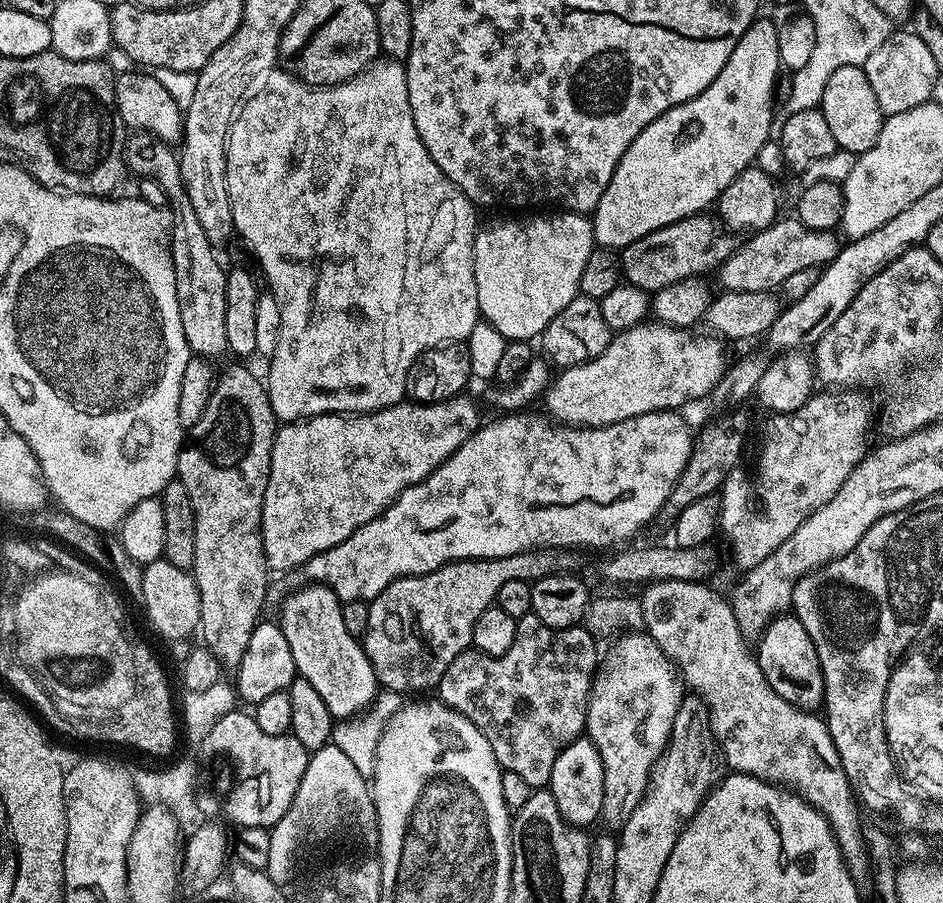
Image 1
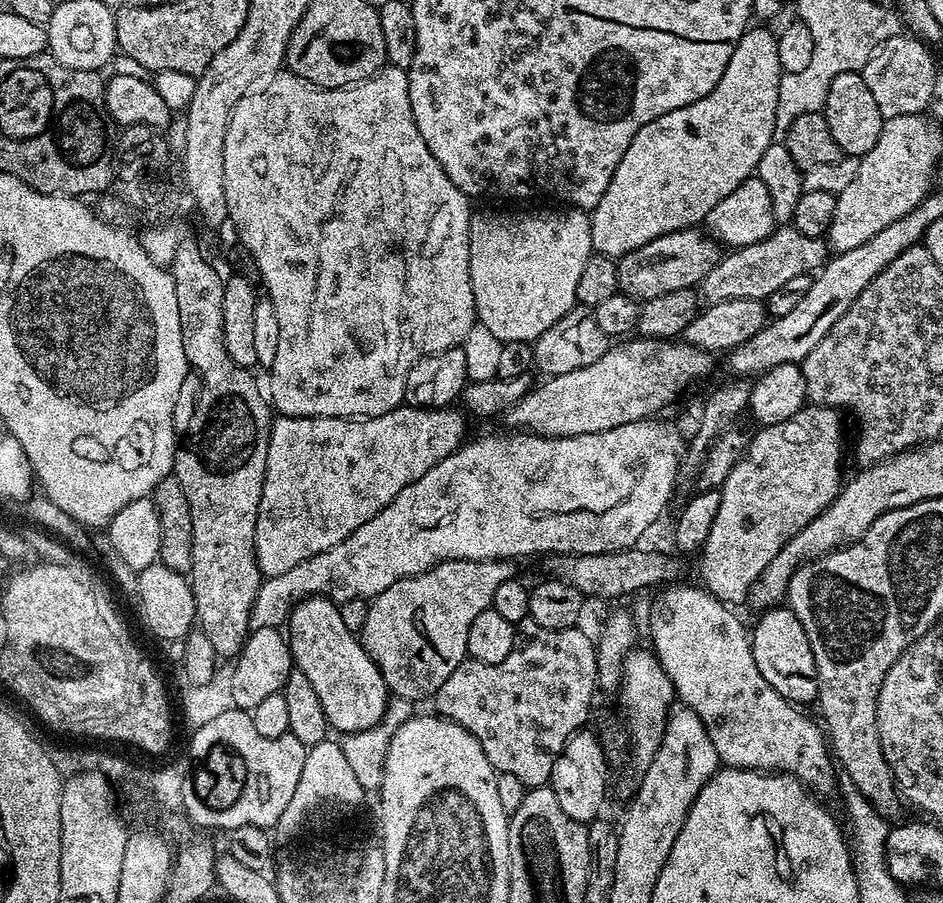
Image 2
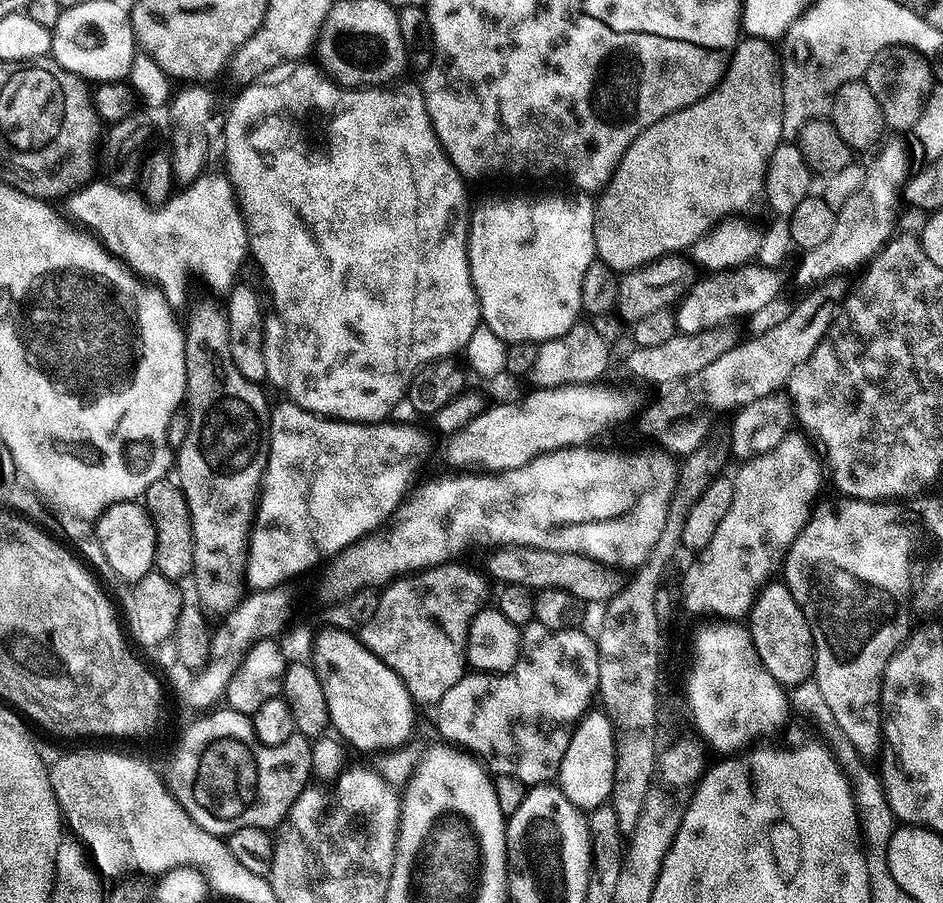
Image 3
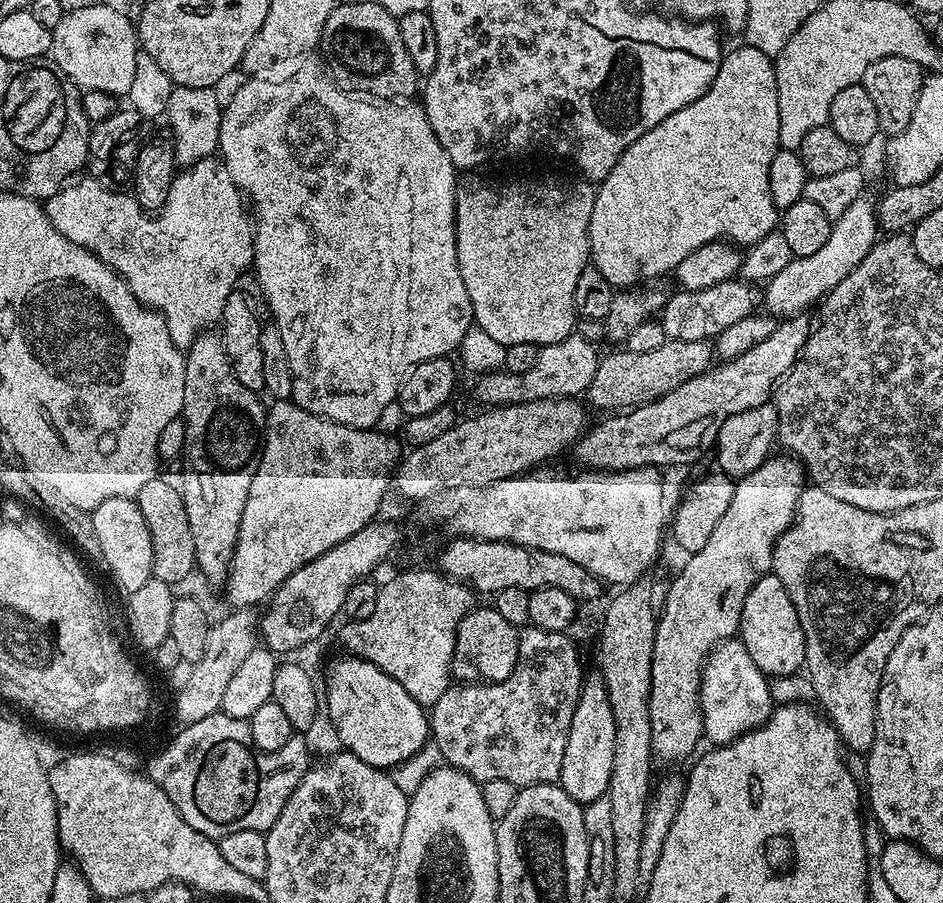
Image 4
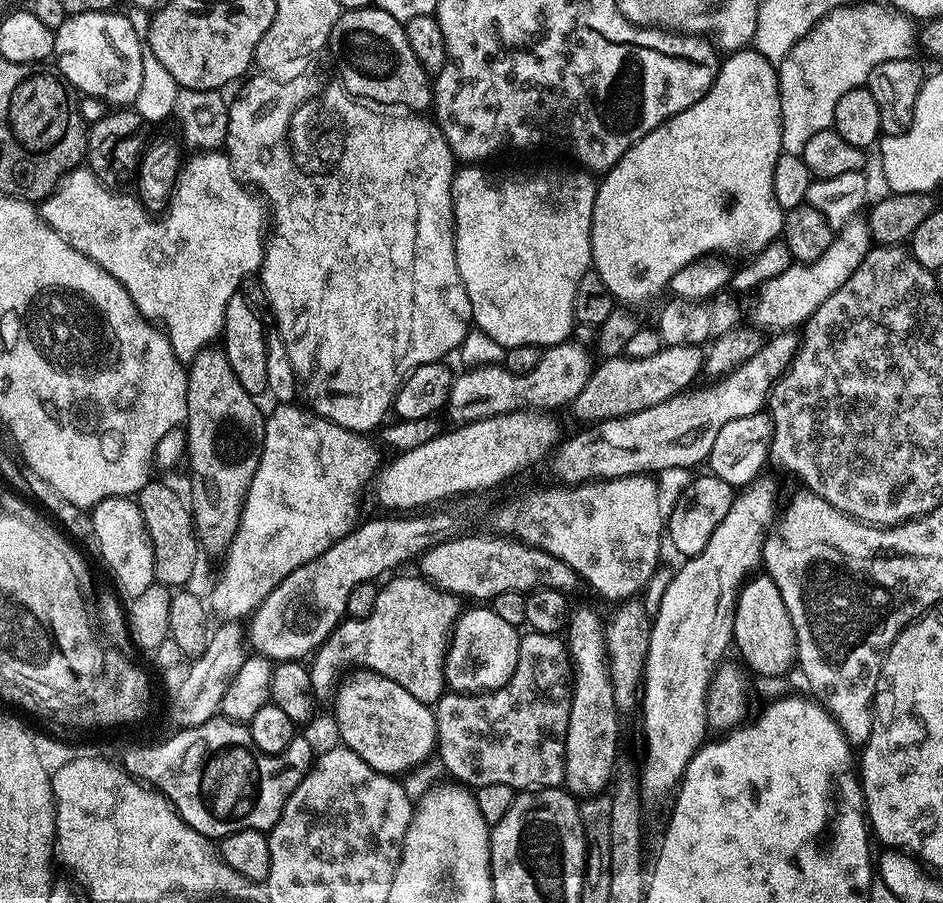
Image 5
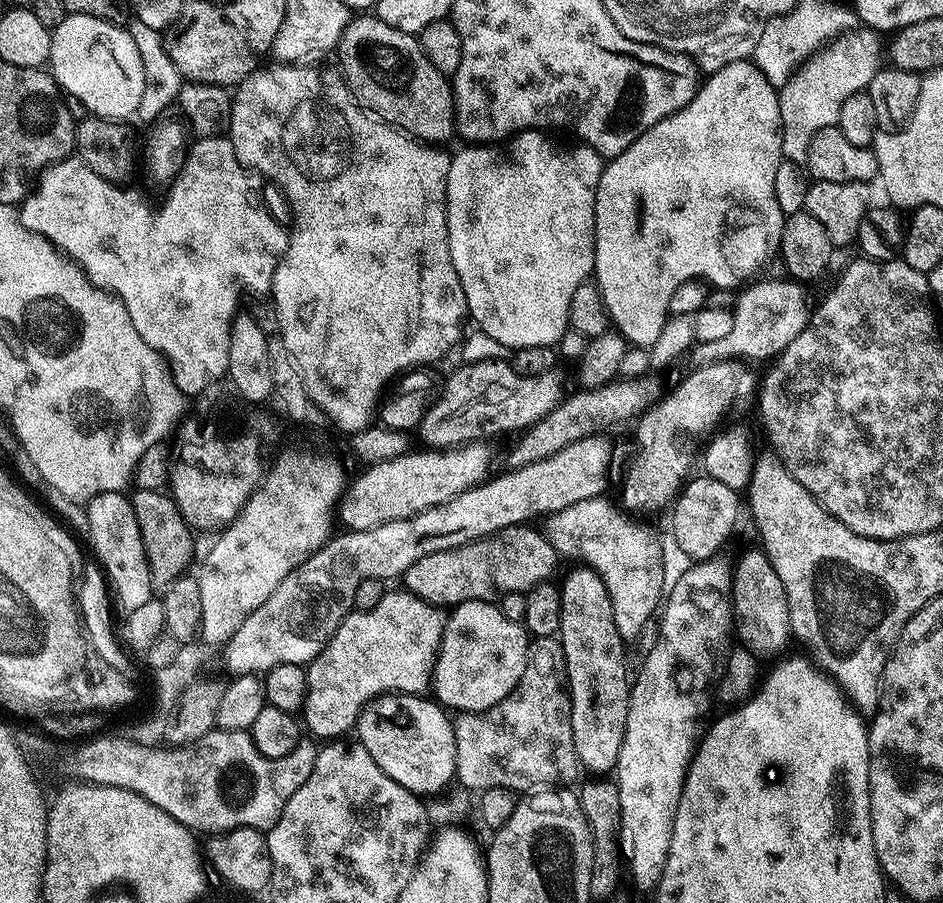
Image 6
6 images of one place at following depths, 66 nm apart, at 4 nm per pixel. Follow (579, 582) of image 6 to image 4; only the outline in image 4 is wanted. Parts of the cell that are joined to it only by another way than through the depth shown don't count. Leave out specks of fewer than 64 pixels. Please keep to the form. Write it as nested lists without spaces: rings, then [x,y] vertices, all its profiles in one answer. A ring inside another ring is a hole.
[[[589,675],[580,689],[580,701],[572,719],[572,729],[560,767],[558,781],[564,792],[581,806],[587,806],[605,795],[611,780],[611,762],[614,761],[615,722],[604,681],[599,675]]]

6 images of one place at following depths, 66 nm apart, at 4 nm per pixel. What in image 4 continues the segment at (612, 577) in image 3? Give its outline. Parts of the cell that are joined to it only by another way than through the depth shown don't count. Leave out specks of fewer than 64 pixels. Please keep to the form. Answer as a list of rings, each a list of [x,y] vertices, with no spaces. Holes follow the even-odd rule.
[[[512,545],[479,548],[467,554],[455,554],[442,558],[438,568],[441,573],[447,574],[451,579],[461,582],[471,581],[477,589],[480,587],[482,591],[489,594],[501,592],[503,588],[510,586],[528,591],[552,588],[566,590],[566,594],[575,596],[577,601],[584,602],[584,600],[594,599],[602,588],[600,580],[564,555],[547,551],[523,550]]]

